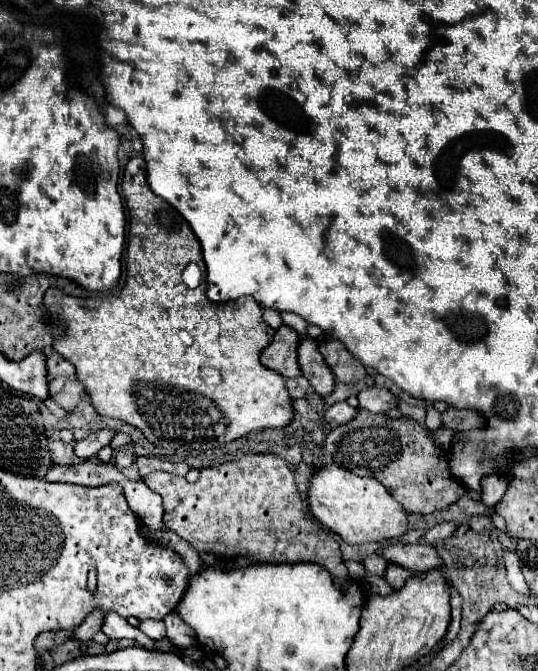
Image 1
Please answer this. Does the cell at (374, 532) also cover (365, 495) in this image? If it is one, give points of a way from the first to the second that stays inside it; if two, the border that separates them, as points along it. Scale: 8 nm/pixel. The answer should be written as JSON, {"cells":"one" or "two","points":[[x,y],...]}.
{"cells":"one","points":[[362,516]]}

